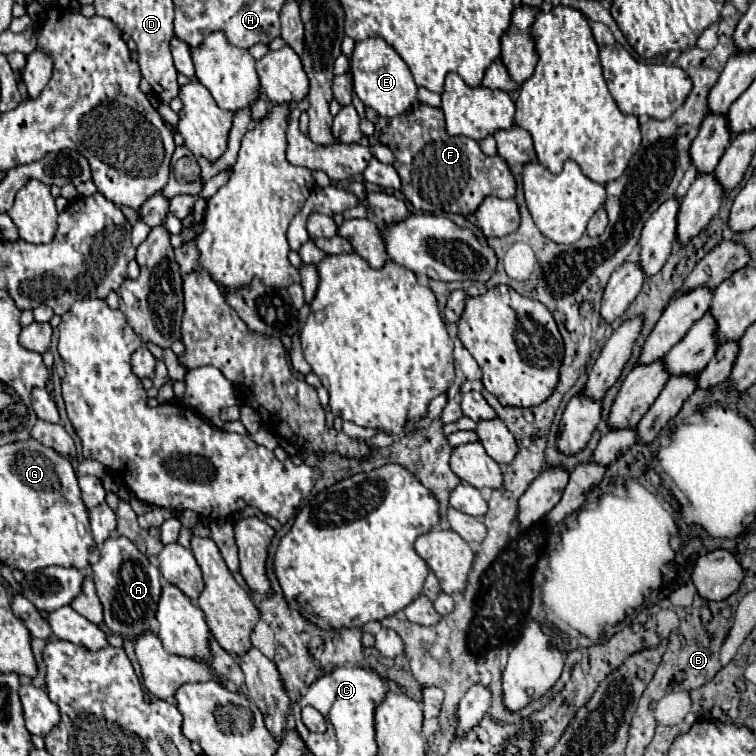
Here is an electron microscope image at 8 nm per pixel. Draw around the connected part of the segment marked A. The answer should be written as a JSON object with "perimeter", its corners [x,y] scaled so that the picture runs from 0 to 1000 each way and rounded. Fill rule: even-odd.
{"perimeter":[[[147,709],[134,725],[134,741],[120,749],[123,770],[136,799],[139,825],[157,841],[181,844],[200,831],[213,788],[213,757],[181,722],[165,709]]]}

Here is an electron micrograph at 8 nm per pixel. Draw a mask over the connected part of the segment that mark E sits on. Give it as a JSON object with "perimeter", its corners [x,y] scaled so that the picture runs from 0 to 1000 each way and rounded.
{"perimeter":[[[488,50],[483,56],[470,58],[464,77],[464,95],[470,108],[470,124],[485,143],[493,143],[504,156],[522,156],[530,148],[538,148],[552,135],[552,111],[538,85],[504,50]]]}

